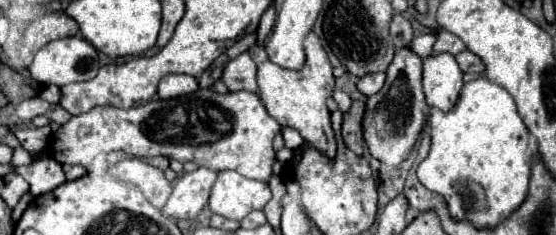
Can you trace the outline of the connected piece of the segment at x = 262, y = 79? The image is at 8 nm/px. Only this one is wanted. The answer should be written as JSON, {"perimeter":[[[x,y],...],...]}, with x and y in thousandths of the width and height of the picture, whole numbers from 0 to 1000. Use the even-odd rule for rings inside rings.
{"perimeter":[[[559,132],[549,174],[549,277],[538,302],[527,294],[509,294],[484,260],[477,200],[455,191],[448,200],[448,234],[462,277],[462,362],[466,362],[466,413],[477,438],[477,464],[484,489],[505,532],[505,540],[527,540],[541,566],[541,583],[567,634],[574,634],[581,660],[592,677],[603,668],[603,574],[595,549],[595,481],[585,447],[588,413],[599,396],[603,370],[603,328],[599,328],[599,285],[592,268],[588,226],[577,200],[574,157]]]}

